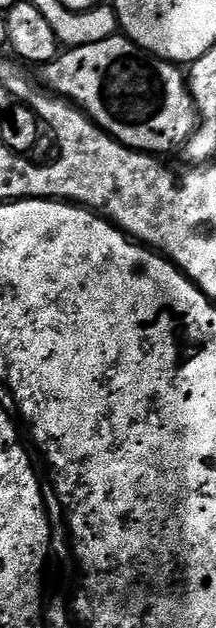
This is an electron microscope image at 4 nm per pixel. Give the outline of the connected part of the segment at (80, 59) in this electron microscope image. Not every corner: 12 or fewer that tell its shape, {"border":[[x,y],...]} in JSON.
{"border":[[117,33],[66,48],[42,86],[132,151],[197,126],[184,72]]}

